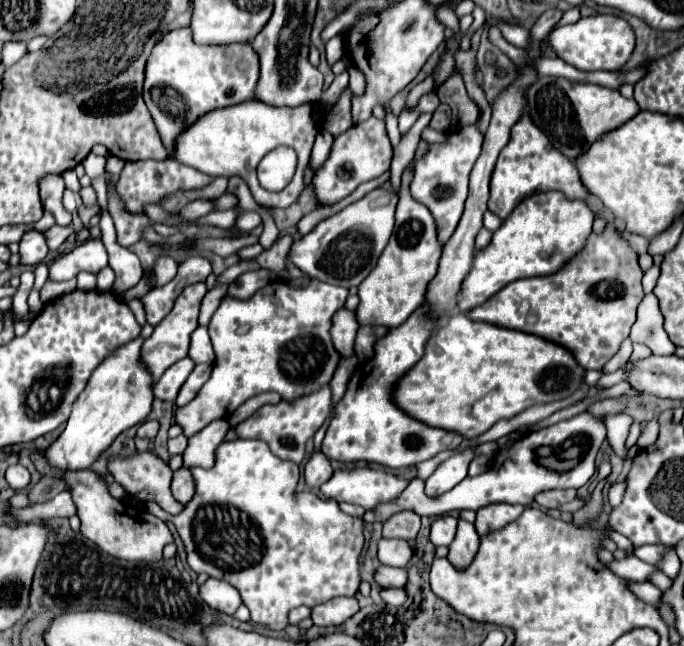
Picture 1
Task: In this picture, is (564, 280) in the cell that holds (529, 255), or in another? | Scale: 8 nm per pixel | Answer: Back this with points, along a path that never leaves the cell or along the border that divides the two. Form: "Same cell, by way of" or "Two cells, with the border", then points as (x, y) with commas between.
Two cells, with the border (493, 296), (516, 280), (551, 276), (559, 272), (574, 256), (581, 252), (581, 249), (586, 247), (589, 235), (593, 234)

